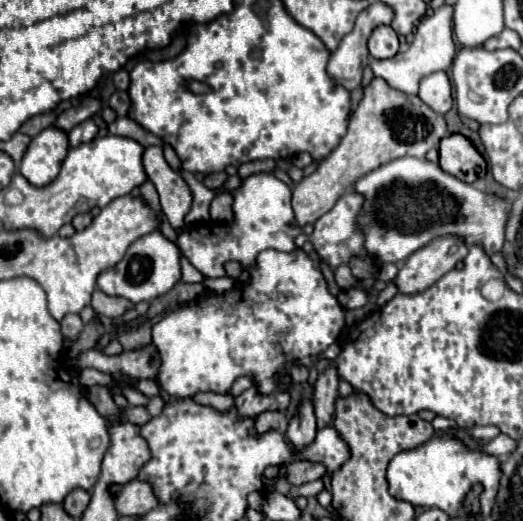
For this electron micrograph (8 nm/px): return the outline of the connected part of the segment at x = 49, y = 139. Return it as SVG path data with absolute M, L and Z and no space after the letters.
M46 127L32 139L24 159L20 161L20 173L32 185L44 187L56 179L68 149L68 133L58 127Z

